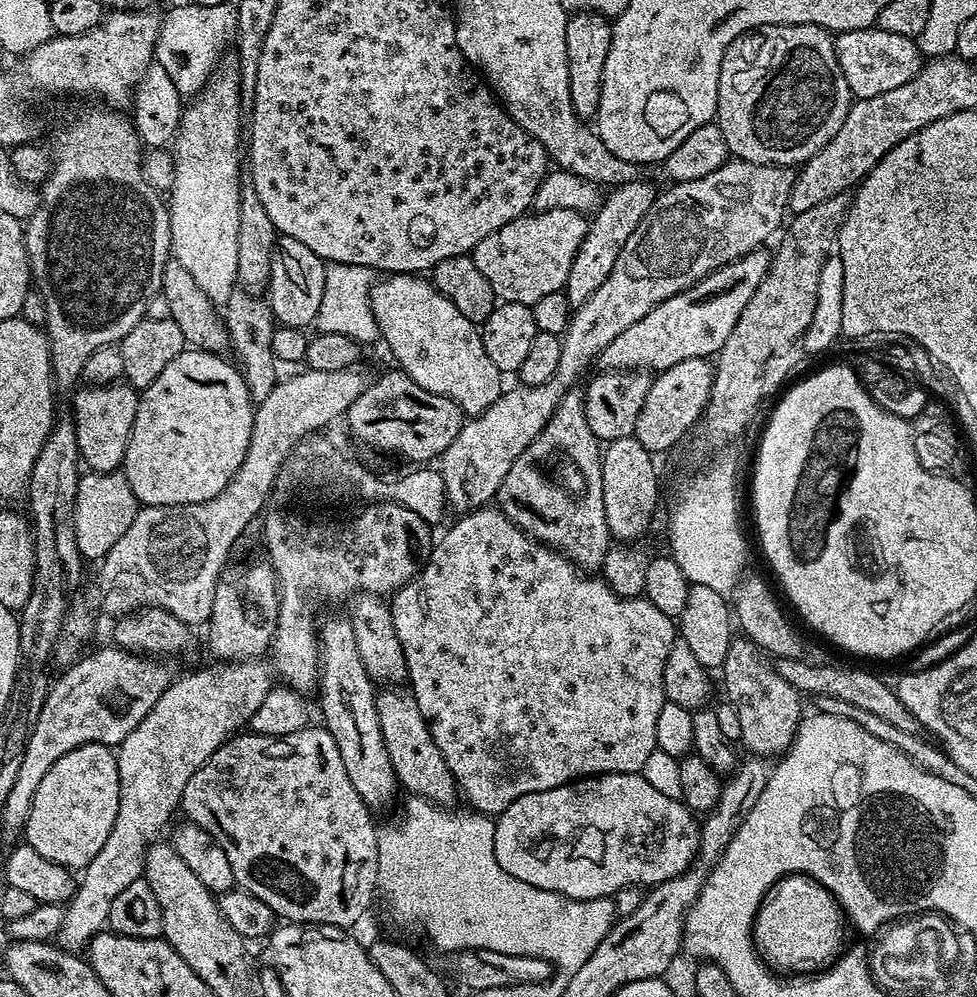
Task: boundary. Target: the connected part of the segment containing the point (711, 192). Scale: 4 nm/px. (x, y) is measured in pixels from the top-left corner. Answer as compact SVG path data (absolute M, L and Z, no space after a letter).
M729 158L704 178L669 185L666 191L663 189L647 214L639 220L634 233L627 238L606 282L602 282L598 290L573 311L571 322L561 337L562 353L558 367L549 381L534 387L516 384L510 390L505 389L498 402L494 402L494 406L490 406L481 416L471 417L462 426L458 438L454 438L450 446L446 446L444 455L439 457L438 467L446 484L449 509L453 513L463 514L474 508L491 505L495 501L496 491L502 486L502 478L506 478L510 466L514 466L514 458L518 458L518 454L522 454L522 450L526 450L526 446L534 442L536 435L543 430L548 419L554 414L558 403L568 392L573 391L588 362L593 363L601 350L627 327L644 318L654 306L660 305L666 298L694 286L694 282L706 278L714 270L740 260L746 254L763 249L764 243L772 235L775 237L785 223L784 212L789 211L788 199L795 180L796 172L791 167L755 164Z

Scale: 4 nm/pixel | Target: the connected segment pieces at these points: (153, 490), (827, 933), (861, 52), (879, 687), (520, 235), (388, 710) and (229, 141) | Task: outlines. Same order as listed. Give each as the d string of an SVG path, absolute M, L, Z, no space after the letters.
M185 350L182 354L178 354L178 358L174 358L174 362L170 362L170 366L166 366L166 370L162 370L162 374L158 374L158 378L154 378L154 382L150 382L148 388L139 393L138 414L134 418L134 430L130 434L130 442L126 446L122 471L130 482L130 490L134 490L136 499L141 505L178 506L179 504L206 502L210 498L214 498L214 494L222 494L222 490L226 490L226 482L230 482L230 478L234 478L234 474L238 474L238 466L242 466L242 458L246 458L246 446L250 446L254 405L239 367L232 362L227 364L224 359L223 355L214 352Z
M802 878L780 882L770 894L760 920L758 942L766 952L766 964L775 981L809 981L828 976L838 964L840 912L826 906L826 890Z
M873 26L838 32L834 39L838 66L842 66L842 74L846 74L846 82L856 100L878 98L878 94L886 94L886 90L894 90L910 82L922 63L921 45L911 36L890 34L890 30Z
M779 657L778 670L790 686L794 686L801 694L812 692L813 697L842 698L842 702L850 702L850 706L858 706L869 714L878 714L885 722L891 722L898 730L906 730L915 736L921 735L920 723L898 698L895 687L891 683L879 680L872 672L864 668L847 668L844 664L807 664L804 658Z
M561 208L533 211L506 222L506 226L494 230L494 234L486 234L470 255L474 266L478 266L486 282L490 282L496 297L510 304L531 306L538 298L546 298L546 294L563 289L570 266L574 266L574 254L578 254L578 246L582 246L588 233L588 225L583 212Z
M404 686L377 691L376 705L382 738L386 742L386 754L390 754L397 785L403 791L405 788L405 793L420 796L430 804L455 805L456 796L458 800L456 780L450 774L446 758L442 758L442 750L438 750L411 691Z
M221 63L213 68L204 89L183 105L180 125L171 145L174 180L170 189L168 217L172 239L171 259L182 262L183 268L202 286L206 298L217 306L228 303L230 294L237 291L238 281L238 202L240 201L240 172L242 176L242 132L240 136L240 69L235 63Z

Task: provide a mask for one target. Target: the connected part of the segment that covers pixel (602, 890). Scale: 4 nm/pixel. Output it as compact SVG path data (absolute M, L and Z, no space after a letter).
M610 772L602 776L586 776L582 780L573 780L571 784L563 784L550 790L542 790L534 794L526 794L518 798L506 810L495 817L496 829L494 830L494 854L498 858L498 866L506 870L518 882L530 882L530 886L538 886L542 890L550 890L562 894L566 898L575 900L593 900L594 898L615 897L615 892L628 888L631 884L644 884L655 886L666 882L675 876L681 876L686 869L695 865L700 854L700 824L694 813L684 805L683 800L666 798L642 774L634 772Z

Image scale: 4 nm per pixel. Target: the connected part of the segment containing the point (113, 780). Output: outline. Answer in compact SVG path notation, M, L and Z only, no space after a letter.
M83 744L70 754L62 754L34 790L34 798L30 802L30 814L26 818L26 826L22 833L23 839L42 858L50 862L58 862L64 868L83 870L91 862L94 854L102 850L106 837L114 826L114 818L118 818L118 762L116 752L106 744Z

